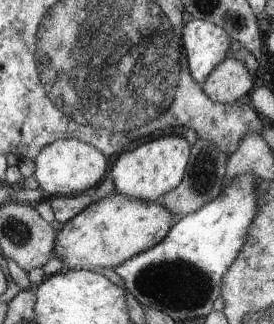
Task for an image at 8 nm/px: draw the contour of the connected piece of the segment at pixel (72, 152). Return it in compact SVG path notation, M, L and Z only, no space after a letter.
M76 139L57 140L45 146L33 160L35 172L33 178L41 186L45 198L71 196L85 193L85 190L94 188L105 178L109 171L109 158L105 157L91 144L85 144Z

